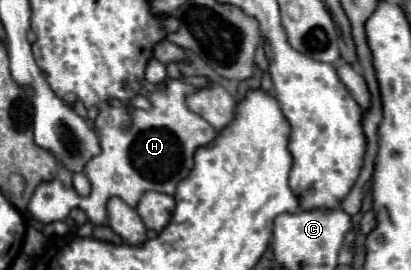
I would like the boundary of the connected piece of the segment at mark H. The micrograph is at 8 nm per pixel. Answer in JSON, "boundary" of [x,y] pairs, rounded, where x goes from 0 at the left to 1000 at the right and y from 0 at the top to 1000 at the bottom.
{"boundary":[[[416,293],[406,300],[406,322],[392,330],[392,337],[367,337],[363,344],[363,374],[367,374],[367,404],[328,404],[328,411],[314,411],[309,396],[290,389],[290,396],[275,396],[275,389],[255,389],[236,441],[221,448],[221,478],[231,485],[236,515],[241,515],[241,574],[221,581],[212,604],[207,604],[207,648],[212,663],[221,670],[221,715],[212,730],[197,730],[182,715],[182,700],[168,700],[158,693],[144,663],[124,663],[124,670],[105,670],[90,685],[85,715],[68,756],[68,778],[80,789],[85,811],[95,811],[100,826],[129,826],[129,819],[153,819],[168,781],[178,767],[197,767],[217,819],[226,833],[260,833],[260,781],[255,781],[255,752],[265,730],[294,730],[309,759],[328,767],[328,752],[338,752],[338,722],[348,722],[348,707],[387,707],[387,715],[406,715],[406,722],[421,722],[426,715],[426,693],[436,678],[436,663],[455,656],[465,619],[470,619],[470,567],[479,544],[489,537],[504,537],[523,515],[523,478],[484,426],[474,426],[455,381],[450,381],[450,344],[465,344],[474,337],[474,322],[465,322],[460,307],[450,307],[445,293]]]}

